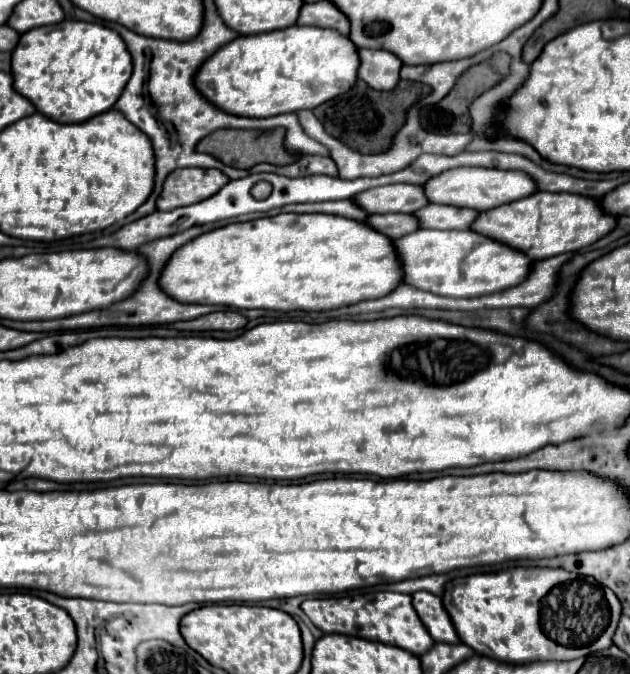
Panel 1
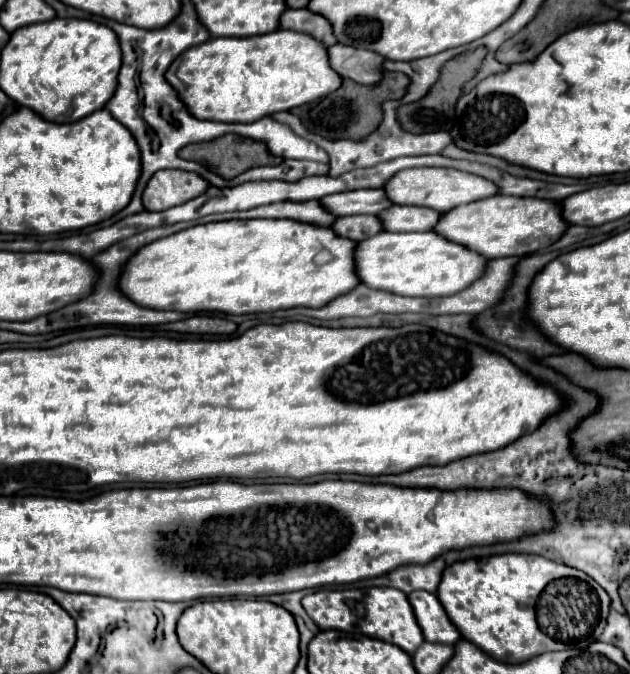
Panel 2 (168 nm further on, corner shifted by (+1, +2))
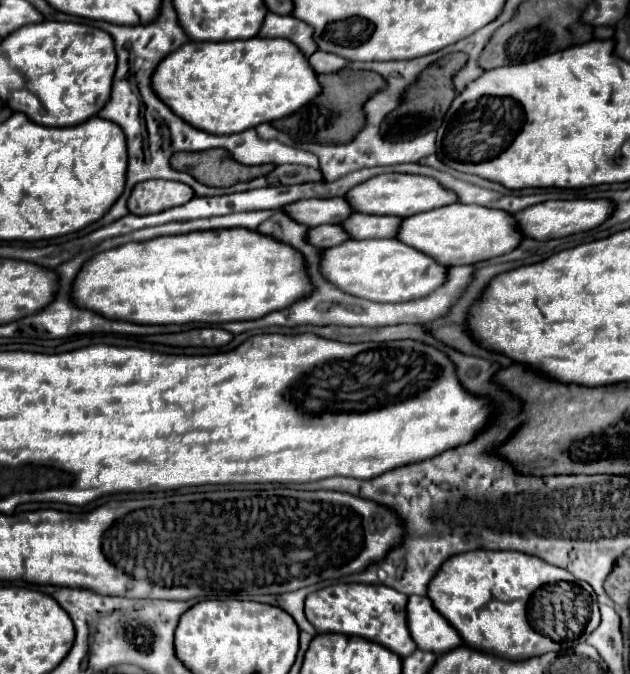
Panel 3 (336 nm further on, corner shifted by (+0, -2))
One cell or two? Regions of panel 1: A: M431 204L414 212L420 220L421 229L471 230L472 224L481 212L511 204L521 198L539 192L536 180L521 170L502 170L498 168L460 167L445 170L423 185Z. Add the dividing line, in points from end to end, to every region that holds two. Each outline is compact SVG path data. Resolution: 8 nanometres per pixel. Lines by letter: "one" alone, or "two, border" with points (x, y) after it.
A: two, border (431, 203), (474, 207), (482, 211)

